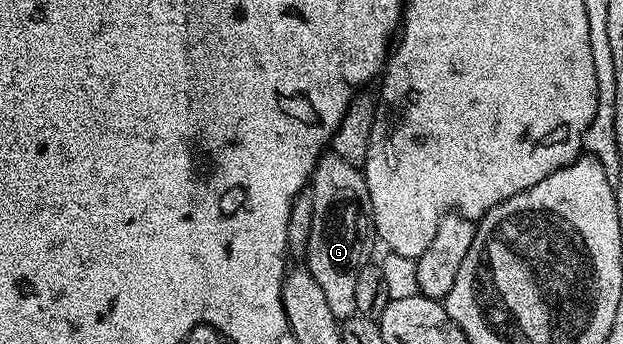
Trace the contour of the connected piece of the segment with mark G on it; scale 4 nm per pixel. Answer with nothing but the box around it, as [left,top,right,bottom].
[303,154,375,322]

